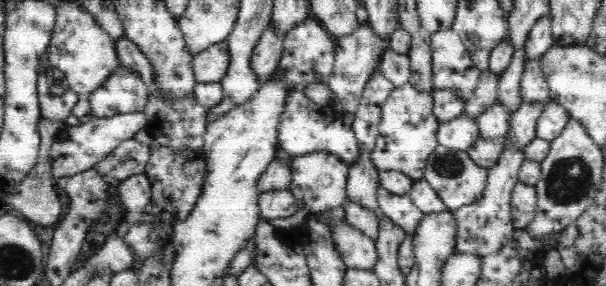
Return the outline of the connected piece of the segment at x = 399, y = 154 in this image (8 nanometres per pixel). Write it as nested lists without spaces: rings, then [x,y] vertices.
[[[410,83],[394,87],[381,108],[379,132],[370,154],[372,165],[380,171],[397,171],[409,175],[414,181],[423,180],[426,160],[439,145],[438,119],[433,115],[433,96],[428,91],[415,89]]]

